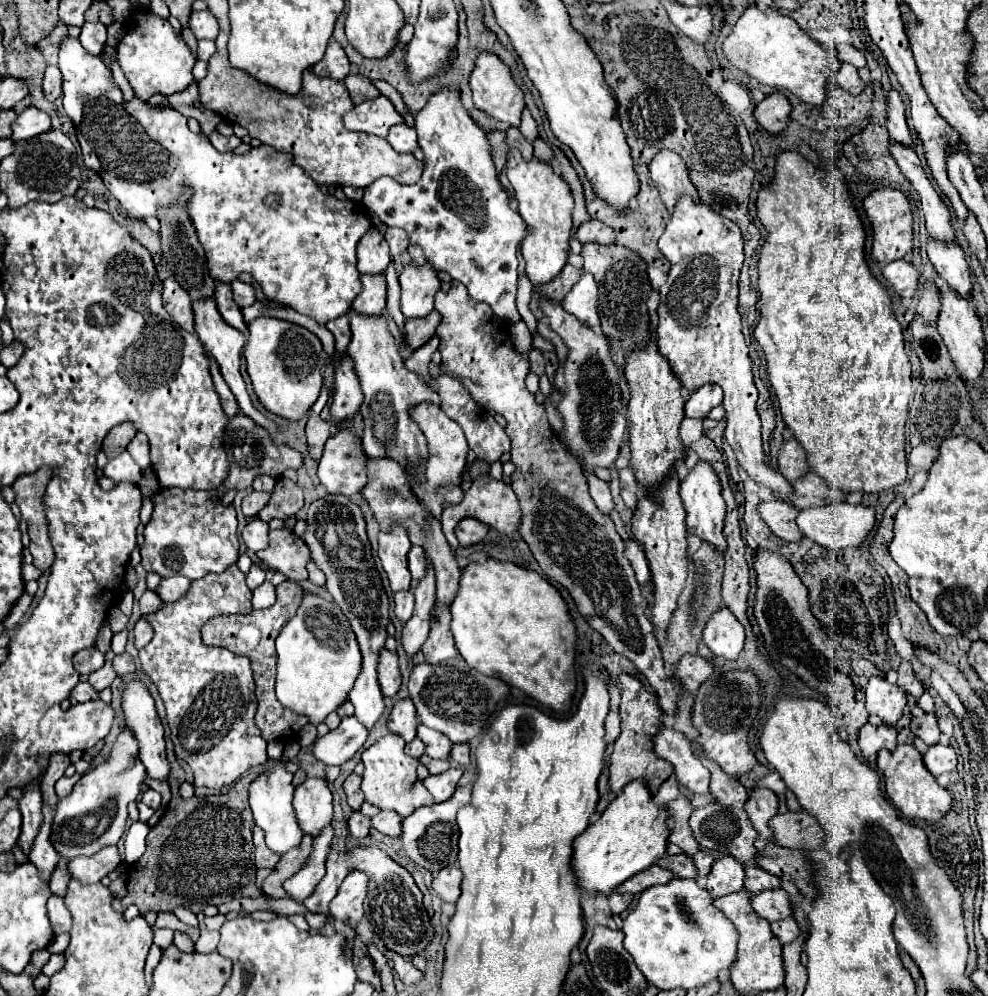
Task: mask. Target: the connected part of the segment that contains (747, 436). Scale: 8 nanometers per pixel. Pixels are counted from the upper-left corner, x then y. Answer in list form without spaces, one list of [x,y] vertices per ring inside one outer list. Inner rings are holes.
[[[688,196],[680,198],[676,204],[676,210],[664,230],[664,234],[658,240],[660,252],[670,260],[672,268],[668,274],[666,284],[660,288],[660,304],[658,304],[658,352],[670,362],[670,368],[674,374],[680,378],[682,386],[688,390],[696,390],[704,384],[718,384],[724,390],[724,410],[726,410],[726,440],[736,452],[738,464],[750,474],[750,478],[774,490],[782,500],[790,494],[790,484],[788,480],[770,470],[764,464],[764,454],[762,454],[762,438],[760,438],[760,418],[756,412],[756,384],[754,384],[754,374],[752,374],[752,358],[748,356],[748,346],[742,336],[742,322],[738,314],[738,276],[740,268],[744,262],[744,240],[740,234],[740,228],[732,222],[726,220],[724,216],[712,212],[706,204],[694,204]]]

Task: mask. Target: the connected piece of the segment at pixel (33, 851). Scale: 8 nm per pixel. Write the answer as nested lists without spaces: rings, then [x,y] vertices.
[[[44,804],[42,806],[42,814],[44,814],[44,822],[40,826],[40,832],[30,848],[30,862],[42,872],[42,880],[50,880],[52,870],[56,868],[58,862],[58,852],[54,852],[54,846],[50,844],[50,824],[54,820],[54,806]]]

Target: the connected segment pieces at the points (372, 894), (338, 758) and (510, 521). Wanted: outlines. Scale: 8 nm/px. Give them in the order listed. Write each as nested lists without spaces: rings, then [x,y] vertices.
[[[374,846],[356,848],[350,854],[330,850],[326,860],[326,876],[316,886],[314,894],[304,902],[304,906],[314,914],[328,914],[330,902],[336,896],[340,882],[352,870],[362,870],[370,878],[366,908],[368,912],[372,912],[374,932],[384,940],[384,946],[404,958],[424,952],[432,942],[432,924],[430,924],[428,910],[424,908],[424,902],[422,902],[422,892],[402,866],[398,866],[388,854],[384,854]]]
[[[342,718],[340,726],[312,744],[312,754],[324,764],[340,766],[348,762],[366,742],[368,730],[354,718]]]
[[[490,472],[474,478],[472,482],[472,488],[468,488],[460,500],[460,504],[446,504],[442,516],[440,516],[440,524],[442,524],[442,532],[452,548],[452,552],[456,552],[458,548],[458,540],[454,536],[454,528],[456,524],[462,520],[462,518],[474,518],[474,520],[480,520],[482,524],[486,526],[492,526],[496,528],[498,532],[502,534],[508,534],[512,538],[520,538],[518,536],[518,520],[520,520],[520,508],[518,508],[518,500],[516,500],[516,494],[512,492],[512,488],[502,482],[502,480],[494,480],[490,476]]]

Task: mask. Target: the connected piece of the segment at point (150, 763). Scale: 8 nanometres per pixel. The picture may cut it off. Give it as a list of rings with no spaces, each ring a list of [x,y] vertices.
[[[132,678],[130,682],[126,682],[124,692],[122,692],[122,712],[124,712],[124,720],[126,726],[134,730],[134,734],[138,736],[140,742],[140,750],[138,756],[142,760],[142,764],[146,766],[146,772],[150,778],[166,778],[168,776],[168,762],[166,762],[166,754],[164,754],[164,730],[162,730],[162,722],[156,714],[154,708],[154,700],[146,688],[146,684],[140,678]]]

